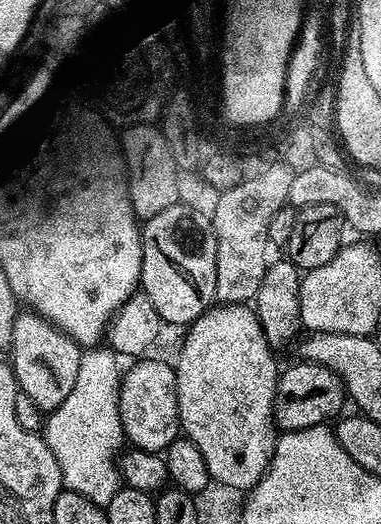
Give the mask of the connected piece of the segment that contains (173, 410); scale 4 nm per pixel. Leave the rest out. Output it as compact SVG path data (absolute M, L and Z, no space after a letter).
M139 358L119 381L119 413L123 435L128 445L146 452L162 453L180 439L179 407L175 389L175 369L170 363L152 358Z

